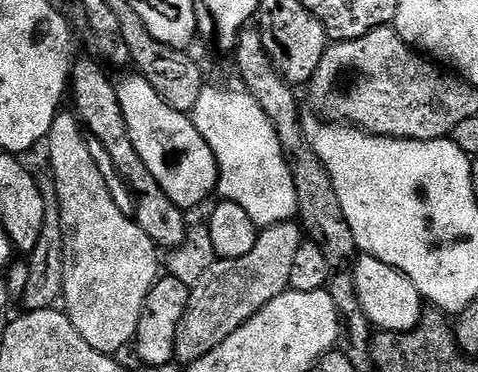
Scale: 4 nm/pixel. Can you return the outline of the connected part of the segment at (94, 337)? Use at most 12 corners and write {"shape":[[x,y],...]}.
{"shape":[[75,112],[46,138],[70,235],[62,309],[133,344],[158,247],[112,198]]}

